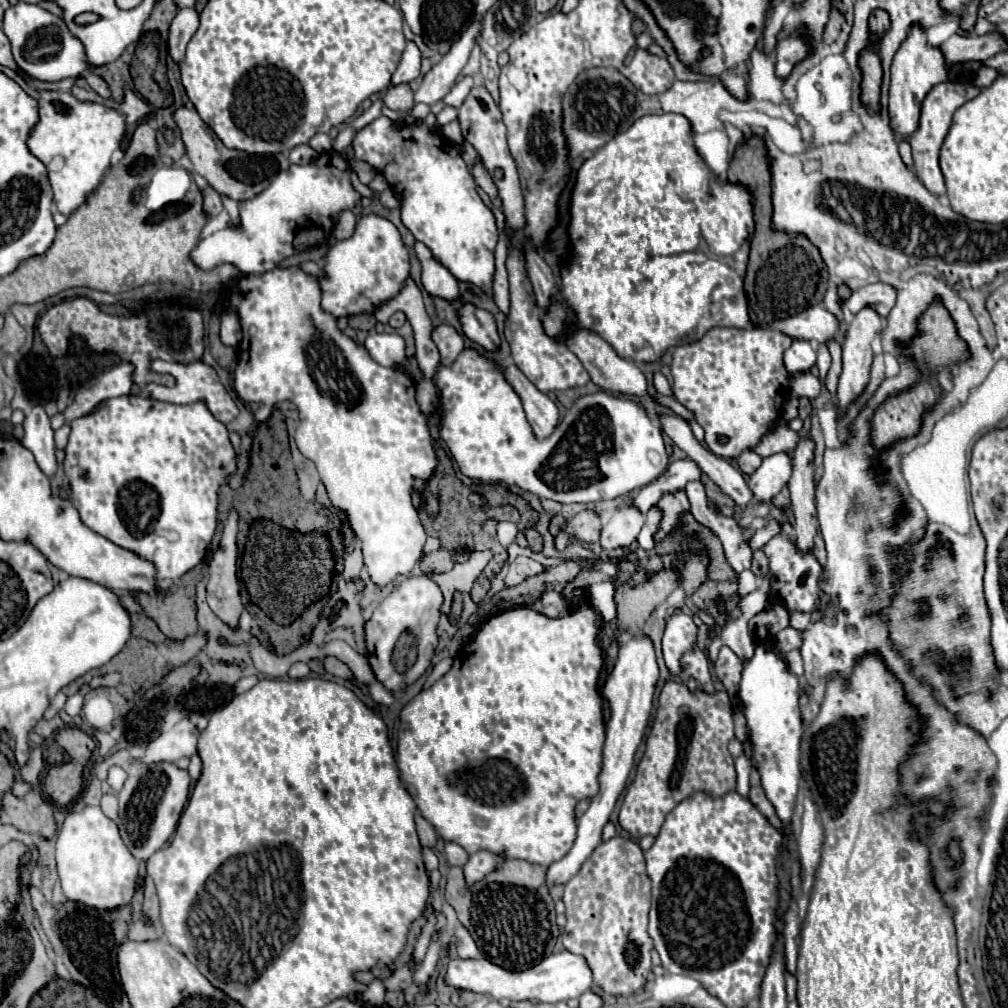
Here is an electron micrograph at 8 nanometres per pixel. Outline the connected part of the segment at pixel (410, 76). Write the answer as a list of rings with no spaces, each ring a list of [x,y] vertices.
[[[408,41],[404,55],[402,55],[402,61],[400,61],[400,65],[392,77],[392,85],[410,83],[410,81],[418,79],[420,77],[420,61],[422,61],[420,49],[416,47],[414,41]]]

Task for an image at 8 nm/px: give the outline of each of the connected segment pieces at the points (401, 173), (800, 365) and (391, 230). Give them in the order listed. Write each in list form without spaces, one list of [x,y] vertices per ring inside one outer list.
[[[378,117],[358,131],[352,147],[356,159],[370,163],[396,191],[402,223],[416,241],[422,241],[456,279],[492,293],[498,227],[494,213],[476,191],[476,183],[460,157],[460,147],[442,133],[430,131],[422,121],[398,125],[388,117]]]
[[[794,339],[790,349],[784,353],[784,365],[790,375],[810,371],[816,365],[816,351],[812,349],[810,341]]]
[[[362,215],[350,239],[336,241],[330,237],[330,243],[332,247],[324,263],[326,277],[318,279],[322,285],[322,309],[336,317],[374,311],[400,291],[410,273],[410,251],[402,243],[398,229],[384,217]]]

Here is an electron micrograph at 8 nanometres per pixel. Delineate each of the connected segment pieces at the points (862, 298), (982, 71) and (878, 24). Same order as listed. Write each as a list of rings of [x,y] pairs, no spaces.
[[[872,283],[872,285],[866,285],[864,289],[854,291],[852,297],[842,303],[842,307],[848,307],[852,313],[858,313],[862,307],[870,305],[884,319],[888,311],[894,307],[894,303],[896,303],[894,287],[888,287],[888,283]]]
[[[982,65],[982,67],[976,71],[976,75],[974,75],[974,83],[976,83],[976,87],[984,89],[984,87],[990,87],[996,77],[998,77],[998,73],[996,73],[994,69]]]
[[[876,9],[876,11],[870,15],[870,31],[872,31],[872,35],[884,33],[888,27],[890,27],[888,13],[882,11],[882,9]]]

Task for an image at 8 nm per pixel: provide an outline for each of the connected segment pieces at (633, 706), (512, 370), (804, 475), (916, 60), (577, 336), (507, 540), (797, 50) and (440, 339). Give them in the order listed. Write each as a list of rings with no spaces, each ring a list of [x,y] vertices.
[[[632,637],[624,647],[620,647],[616,665],[602,687],[602,697],[608,699],[612,717],[606,725],[602,771],[598,775],[600,791],[590,801],[590,807],[586,809],[586,813],[578,819],[578,833],[576,833],[576,841],[574,841],[572,849],[560,861],[556,861],[548,867],[548,871],[546,871],[548,887],[568,883],[568,879],[572,879],[572,875],[576,875],[576,871],[580,871],[582,863],[588,859],[588,855],[592,855],[596,845],[602,841],[602,829],[604,829],[606,821],[610,819],[610,813],[612,813],[622,789],[626,787],[626,779],[632,771],[634,755],[642,741],[642,735],[644,735],[644,729],[646,729],[646,723],[650,717],[656,681],[658,681],[658,665],[656,665],[656,655],[654,655],[654,647],[652,647],[650,639],[648,637]]]
[[[510,365],[510,367],[504,367],[504,373],[506,373],[506,379],[510,381],[510,385],[514,387],[514,391],[520,395],[522,399],[522,405],[524,405],[524,411],[526,411],[526,417],[528,417],[528,423],[532,425],[534,429],[534,435],[538,439],[546,439],[550,437],[556,427],[558,427],[558,421],[560,421],[560,413],[558,413],[558,407],[556,403],[542,391],[538,391],[524,375],[518,367]]]
[[[802,437],[792,451],[790,501],[796,519],[796,551],[812,551],[818,533],[814,505],[814,439]]]
[[[912,27],[908,39],[900,45],[900,49],[894,55],[892,61],[892,73],[890,73],[890,99],[888,99],[888,113],[890,113],[890,127],[896,131],[896,135],[904,141],[910,141],[914,135],[918,121],[920,121],[920,107],[924,101],[924,95],[928,91],[948,79],[948,65],[944,63],[944,57],[940,49],[928,47],[924,29]]]
[[[576,331],[574,335],[568,337],[568,349],[582,361],[582,365],[586,367],[586,371],[590,373],[590,379],[606,389],[606,391],[612,391],[612,393],[620,393],[620,395],[628,395],[628,397],[644,397],[648,395],[648,381],[644,377],[644,373],[636,367],[636,363],[632,361],[626,361],[626,359],[620,359],[616,355],[616,351],[596,333],[590,333],[590,331]]]
[[[508,521],[498,523],[498,541],[500,541],[504,547],[508,547],[510,543],[516,541],[516,533],[518,533],[518,529],[516,529],[514,523],[508,523]]]
[[[788,35],[788,39],[778,37],[772,51],[776,77],[786,79],[794,65],[804,61],[804,55],[808,55],[808,43],[804,43],[804,39],[796,39],[796,35]]]
[[[446,323],[432,327],[432,341],[440,351],[442,365],[450,365],[464,349],[464,337],[452,325],[446,325]]]

